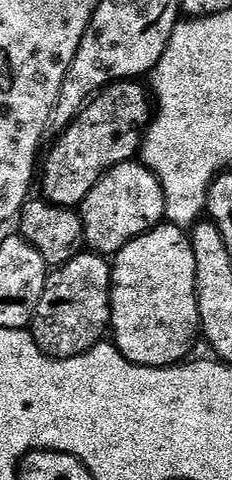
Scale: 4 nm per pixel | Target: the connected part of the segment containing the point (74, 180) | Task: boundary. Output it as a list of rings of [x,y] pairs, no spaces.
[[[126,80],[105,87],[81,107],[81,111],[67,129],[60,131],[58,138],[61,139],[50,148],[49,155],[47,150],[39,170],[40,197],[44,201],[55,206],[80,207],[87,192],[91,192],[91,188],[99,184],[99,180],[106,172],[124,162],[132,162],[140,155],[143,131],[151,121],[151,94],[146,87],[144,90],[141,84],[137,80]]]

